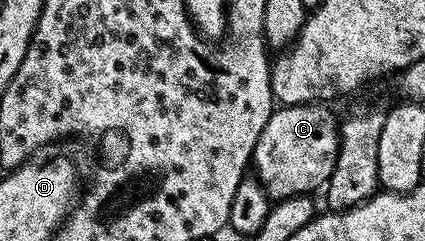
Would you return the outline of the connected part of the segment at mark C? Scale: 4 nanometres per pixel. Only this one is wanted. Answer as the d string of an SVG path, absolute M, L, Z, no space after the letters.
M326 103L278 107L264 123L264 131L256 139L252 169L264 192L275 202L313 194L313 189L321 190L329 181L342 142L339 118L334 118L330 108Z

